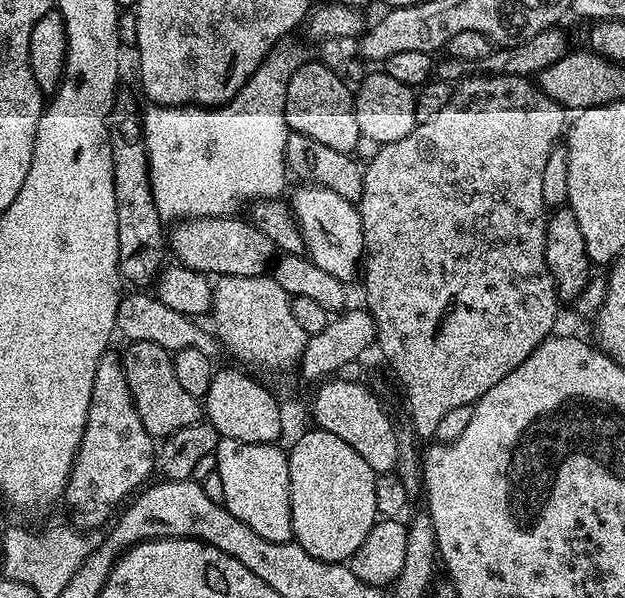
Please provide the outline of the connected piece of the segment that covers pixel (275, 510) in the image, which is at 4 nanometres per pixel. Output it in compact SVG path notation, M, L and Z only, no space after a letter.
M219 439L216 449L218 484L222 487L221 503L244 526L252 526L268 542L291 542L292 510L290 509L290 457L277 443L257 444Z

